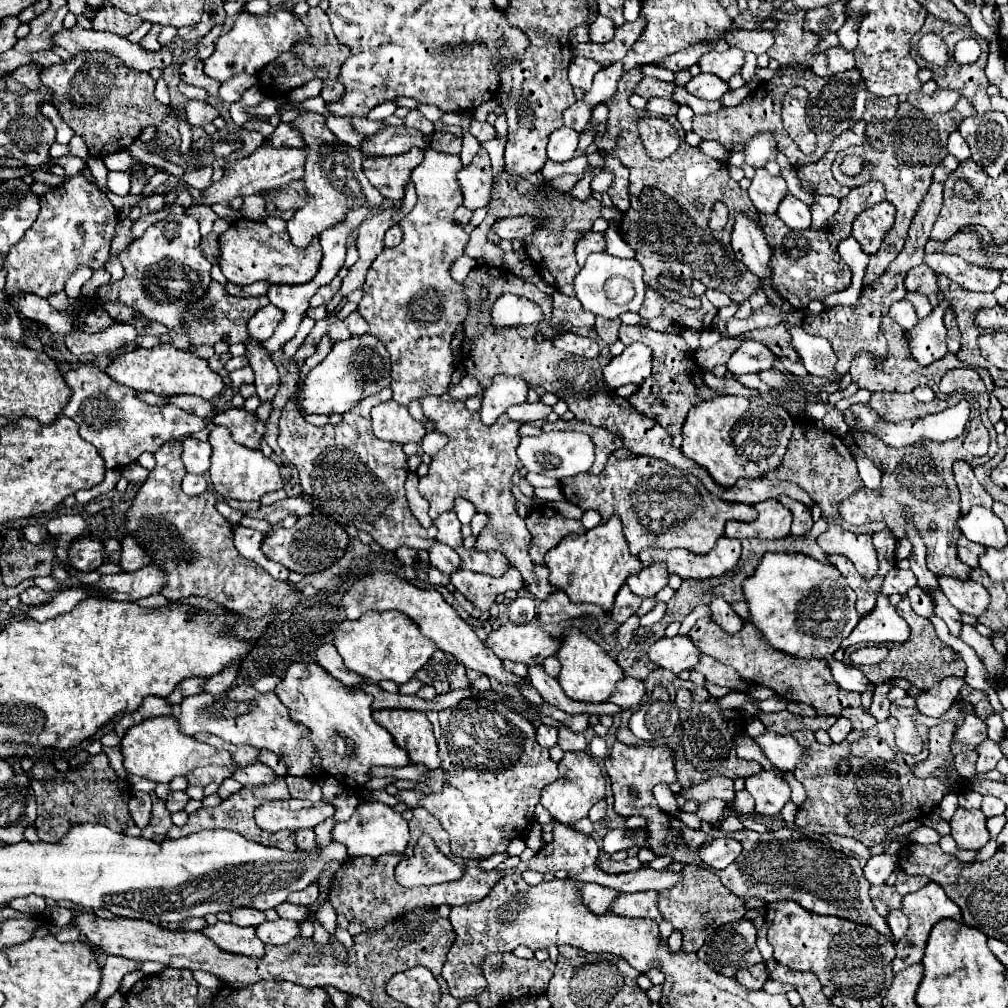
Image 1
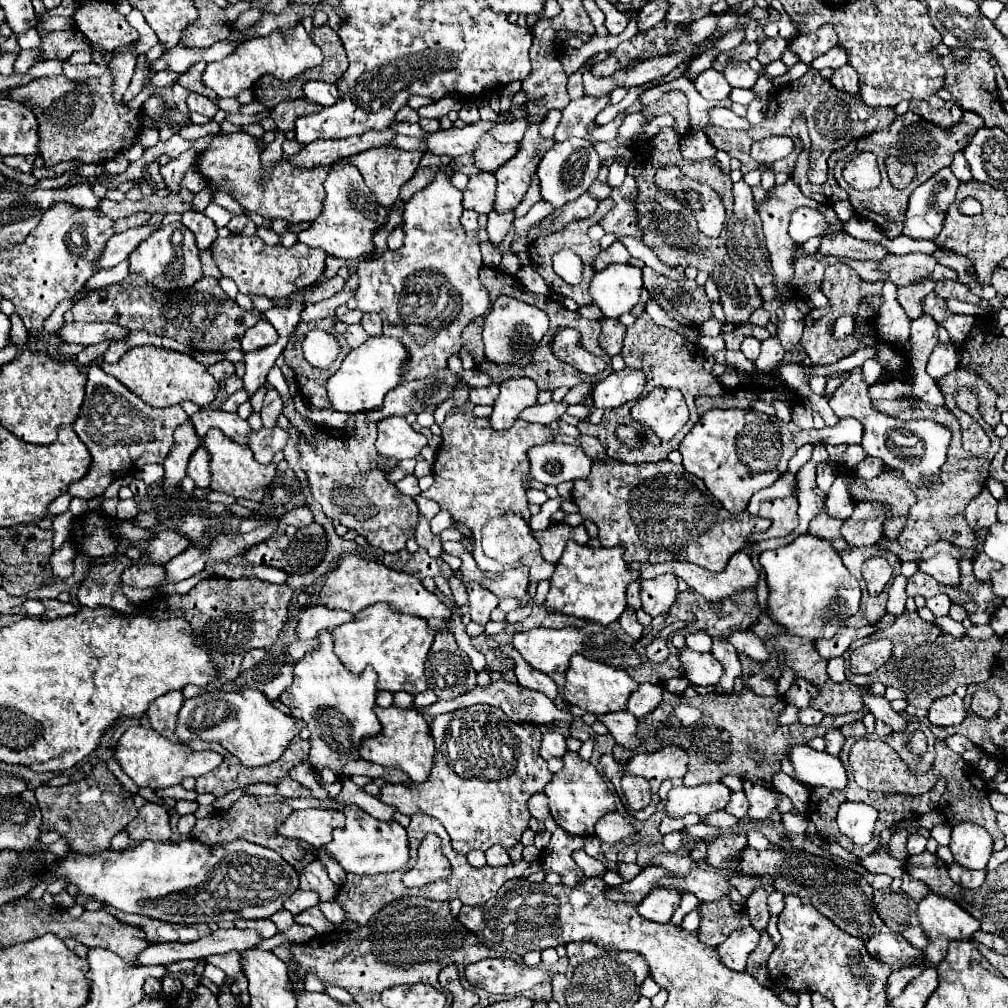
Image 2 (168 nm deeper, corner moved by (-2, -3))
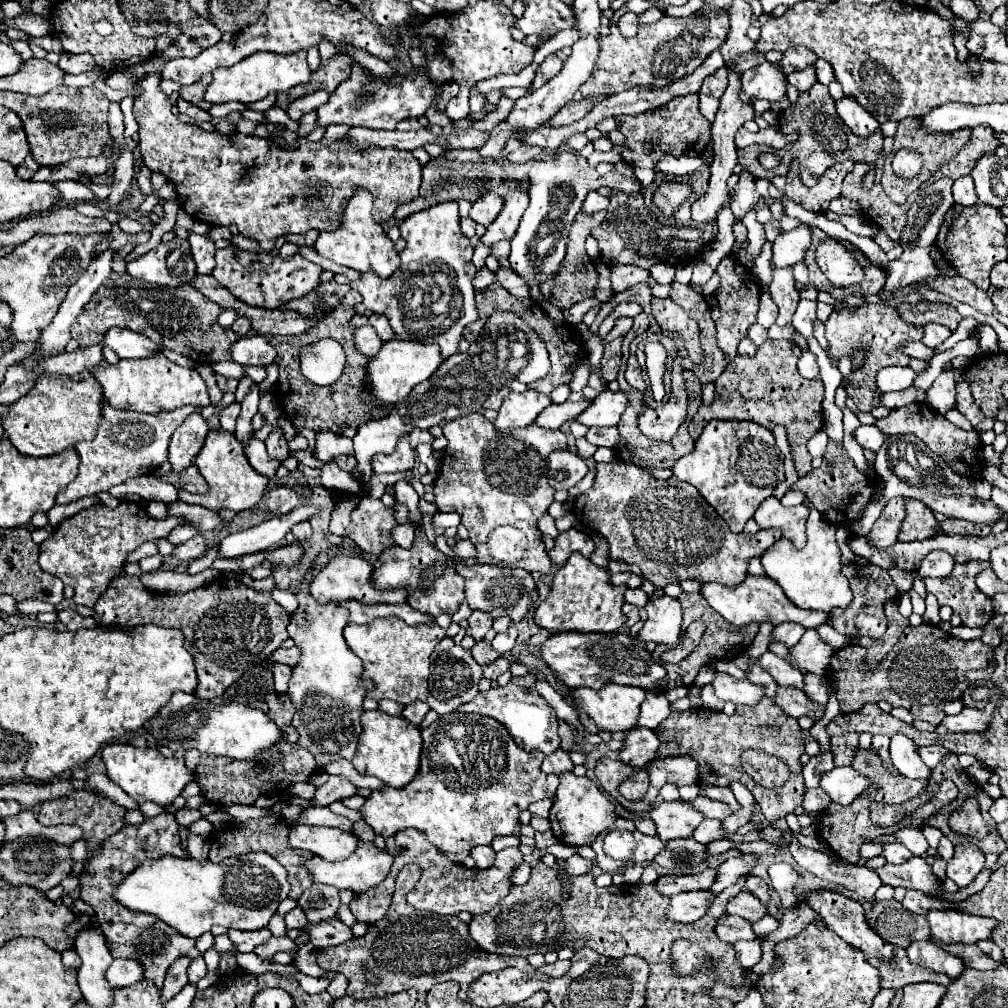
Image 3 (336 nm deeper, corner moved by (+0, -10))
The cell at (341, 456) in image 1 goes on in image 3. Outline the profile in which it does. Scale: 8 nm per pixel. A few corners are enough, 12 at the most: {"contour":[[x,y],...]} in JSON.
{"contour":[[360,493],[346,535],[366,553],[394,547],[394,509]]}

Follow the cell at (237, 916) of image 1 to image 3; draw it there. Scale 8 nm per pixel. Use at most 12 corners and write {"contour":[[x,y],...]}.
{"contour":[[268,929],[236,931],[228,937],[238,951],[254,951],[272,937]]}

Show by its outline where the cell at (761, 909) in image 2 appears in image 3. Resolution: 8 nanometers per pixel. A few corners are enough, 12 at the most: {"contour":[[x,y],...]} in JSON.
{"contour":[[748,875],[746,889],[770,903],[770,889],[762,877]]}

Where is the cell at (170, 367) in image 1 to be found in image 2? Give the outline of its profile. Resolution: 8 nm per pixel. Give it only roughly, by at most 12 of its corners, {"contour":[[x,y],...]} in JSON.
{"contour":[[134,346],[106,374],[146,404],[204,408],[218,380],[190,354]]}

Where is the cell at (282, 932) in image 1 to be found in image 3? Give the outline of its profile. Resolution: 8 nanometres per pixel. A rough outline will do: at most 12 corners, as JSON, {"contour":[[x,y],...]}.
{"contour":[[114,959],[106,977],[114,987],[144,979],[136,959]]}

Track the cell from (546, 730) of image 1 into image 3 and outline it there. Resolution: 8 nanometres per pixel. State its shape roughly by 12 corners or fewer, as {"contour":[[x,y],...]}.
{"contour":[[562,749],[546,755],[544,773],[572,771],[574,763]]}

